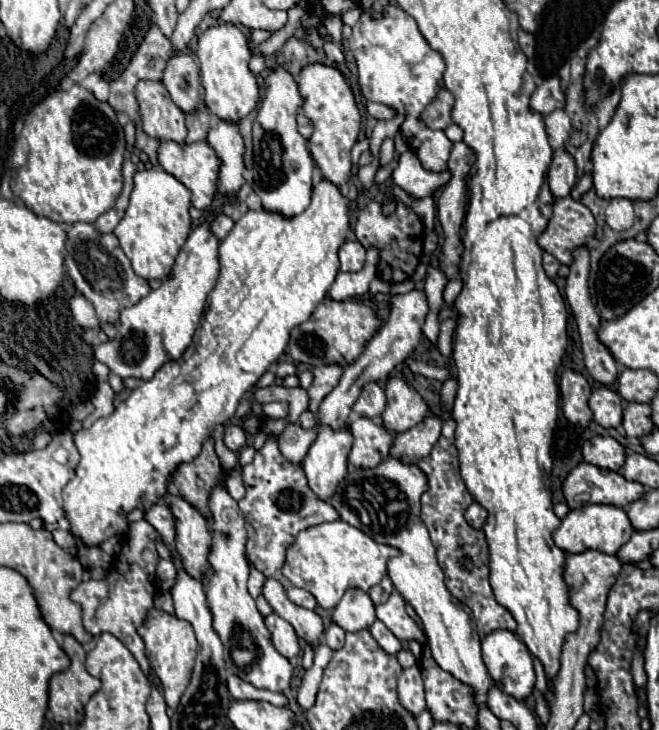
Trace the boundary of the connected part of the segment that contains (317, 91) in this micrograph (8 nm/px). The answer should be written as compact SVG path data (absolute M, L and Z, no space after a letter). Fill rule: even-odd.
M320 63L308 65L300 71L298 89L300 89L300 95L304 99L302 111L314 125L314 133L308 139L310 153L312 153L316 165L320 167L322 177L342 189L346 183L352 181L350 149L358 139L360 121L362 121L358 107L356 107L356 101L354 101L354 95L350 91L344 75L338 69L326 67Z

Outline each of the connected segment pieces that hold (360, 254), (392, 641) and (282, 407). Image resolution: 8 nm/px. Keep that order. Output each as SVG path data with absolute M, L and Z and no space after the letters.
M344 241L340 247L340 271L360 271L366 261L366 249L358 241Z
M378 619L374 621L374 625L370 627L370 633L374 637L374 641L388 653L388 655L396 655L398 651L402 651L402 641L396 639L388 627L384 627L384 623L380 623Z
M266 403L262 409L264 409L264 415L272 417L272 419L286 419L288 417L288 405L286 403Z

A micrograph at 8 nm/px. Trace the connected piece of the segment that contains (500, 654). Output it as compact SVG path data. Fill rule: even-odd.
M494 631L490 635L484 637L482 641L482 659L484 665L490 673L490 677L494 679L494 685L498 689L502 689L506 695L524 701L532 689L534 689L534 665L532 665L532 655L528 651L528 647L512 633L512 631Z

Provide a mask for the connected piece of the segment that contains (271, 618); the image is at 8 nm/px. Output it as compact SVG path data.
M270 613L268 617L264 617L264 623L272 635L272 643L274 647L288 657L290 661L296 659L300 647L298 647L298 639L296 639L296 631L292 631L292 625L284 619L280 619L276 613Z

